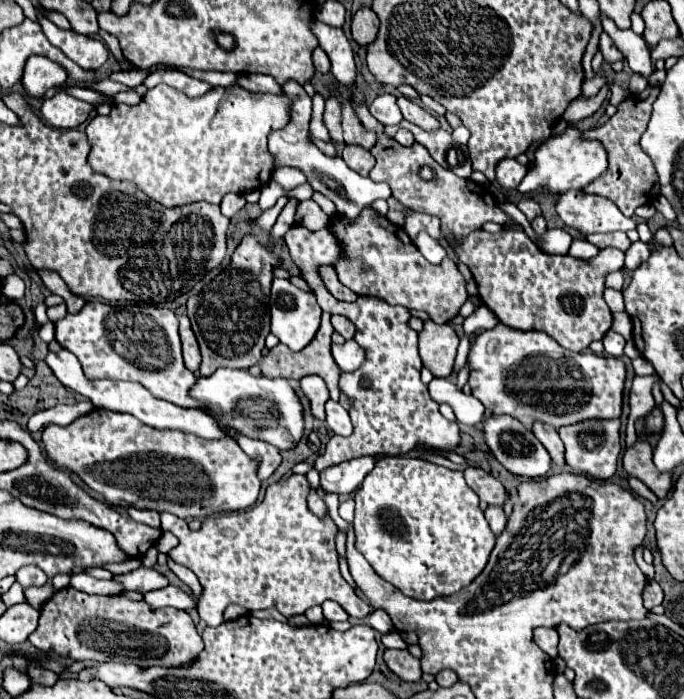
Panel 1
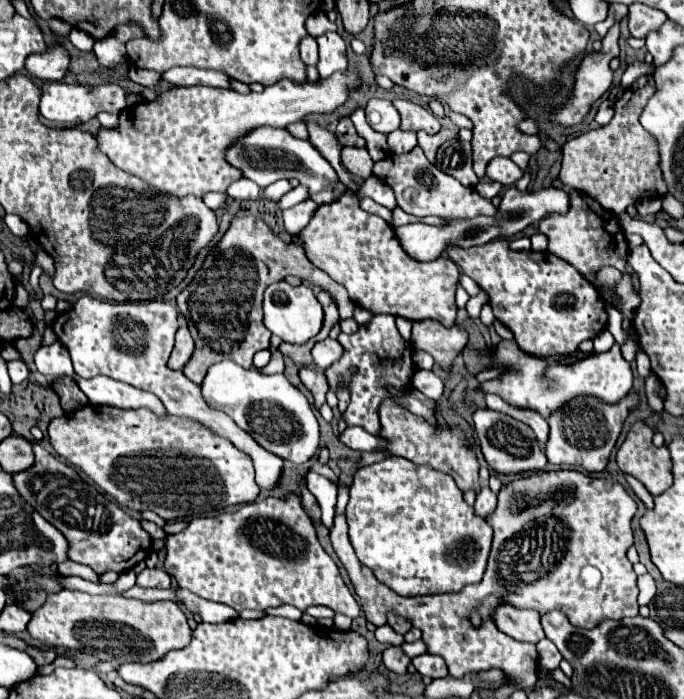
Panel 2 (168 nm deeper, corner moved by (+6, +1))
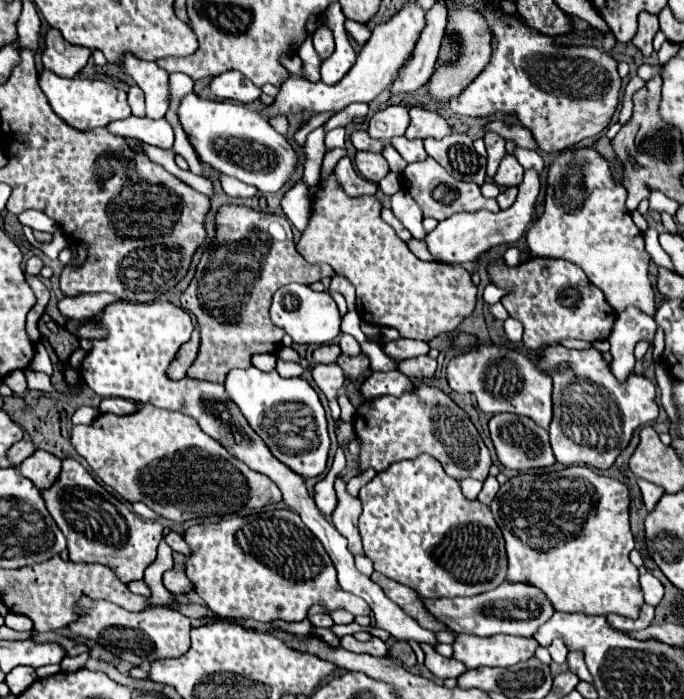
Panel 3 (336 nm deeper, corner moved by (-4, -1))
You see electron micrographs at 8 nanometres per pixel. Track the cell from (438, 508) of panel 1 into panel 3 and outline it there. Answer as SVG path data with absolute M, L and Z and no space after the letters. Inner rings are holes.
M423 454L415 460L395 462L387 470L377 472L377 476L361 488L359 500L363 504L363 512L359 516L363 548L365 554L373 560L375 570L383 576L413 588L423 598L475 596L505 582L505 542L489 512L489 506L479 504L477 500L467 500L459 482L449 478L443 472L439 460L433 456Z

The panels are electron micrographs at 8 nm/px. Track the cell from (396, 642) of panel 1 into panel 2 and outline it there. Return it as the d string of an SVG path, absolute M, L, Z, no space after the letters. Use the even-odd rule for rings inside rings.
M417 640L417 642L413 642L413 644L403 644L401 646L405 652L407 652L407 656L409 658L415 658L415 656L421 656L421 654L425 654L427 652L427 648L425 648L425 642L423 640Z

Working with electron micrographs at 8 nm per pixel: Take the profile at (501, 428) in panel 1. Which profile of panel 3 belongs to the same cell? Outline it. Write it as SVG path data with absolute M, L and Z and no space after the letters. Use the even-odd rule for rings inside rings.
M495 414L489 420L491 440L497 452L499 462L509 470L531 470L531 468L547 468L555 464L555 456L551 452L547 430L539 428L533 420L517 414Z

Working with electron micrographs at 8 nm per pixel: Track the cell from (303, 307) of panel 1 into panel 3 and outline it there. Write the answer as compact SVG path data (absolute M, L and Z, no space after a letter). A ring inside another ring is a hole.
M287 284L275 292L271 304L271 322L283 328L297 344L327 344L341 334L341 316L331 294L313 292L309 286L303 284Z

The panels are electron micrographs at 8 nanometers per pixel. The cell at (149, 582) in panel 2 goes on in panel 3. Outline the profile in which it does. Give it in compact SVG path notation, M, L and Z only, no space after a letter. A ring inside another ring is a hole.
M175 570L165 572L163 574L163 584L173 594L187 594L189 590L193 590L189 578L185 576L185 572L175 572Z

